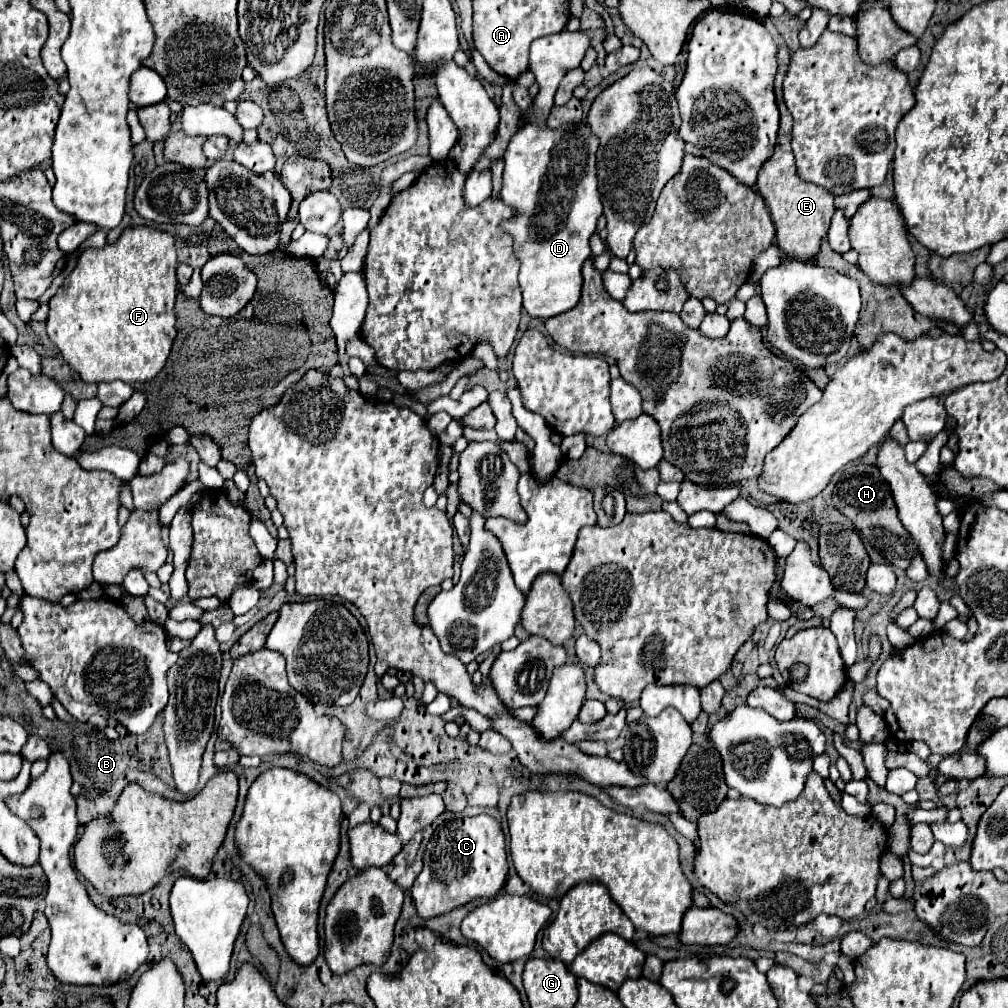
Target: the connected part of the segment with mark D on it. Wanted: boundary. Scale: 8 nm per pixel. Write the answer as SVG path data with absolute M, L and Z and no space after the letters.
M588 122L562 124L558 128L526 124L510 140L504 152L504 174L500 196L504 202L516 208L516 216L504 222L504 230L514 236L514 250L520 260L520 288L524 298L524 310L532 318L552 318L580 300L582 292L582 264L590 258L590 236L596 232L596 222L602 216L602 200L596 178L596 150L600 140L590 130Z

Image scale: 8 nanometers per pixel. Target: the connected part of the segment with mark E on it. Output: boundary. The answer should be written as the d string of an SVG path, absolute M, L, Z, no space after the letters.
M788 44L780 46L778 50L778 74L774 80L774 92L780 108L780 130L778 130L778 142L774 146L774 154L762 164L762 170L758 174L758 190L762 198L766 200L766 206L770 208L772 222L776 226L776 244L784 254L794 254L796 260L812 260L816 258L816 250L820 250L820 240L826 238L828 222L834 214L834 198L824 190L822 186L816 186L812 182L806 182L798 176L794 166L794 154L792 154L792 114L788 112L784 98L782 98L782 80L790 66L790 48Z

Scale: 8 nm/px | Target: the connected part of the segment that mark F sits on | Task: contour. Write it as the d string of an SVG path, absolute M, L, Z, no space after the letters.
M128 226L114 244L80 254L76 268L50 300L46 332L84 382L124 380L134 384L150 380L162 370L176 337L176 266L174 234L150 226Z

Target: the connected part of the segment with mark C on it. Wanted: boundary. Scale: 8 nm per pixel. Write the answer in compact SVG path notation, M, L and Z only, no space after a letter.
M486 814L452 818L436 826L422 860L424 868L412 886L412 900L422 918L446 914L474 898L494 898L502 890L510 868L502 824Z

